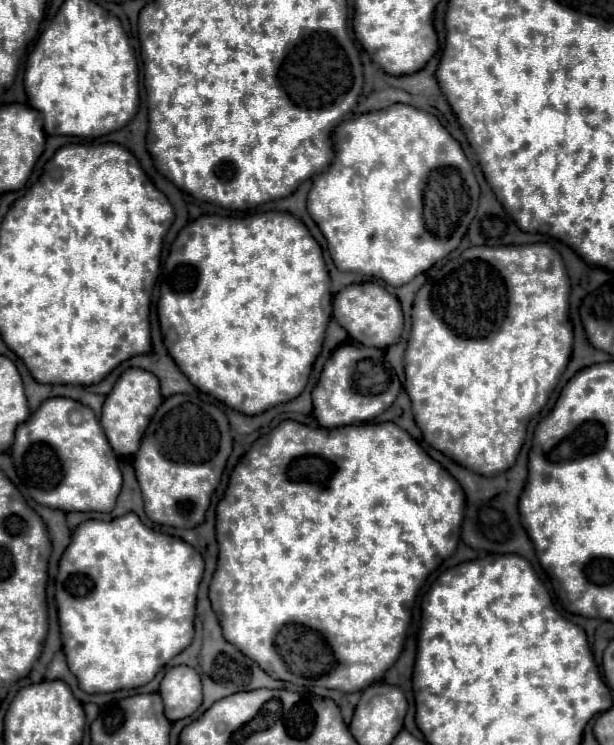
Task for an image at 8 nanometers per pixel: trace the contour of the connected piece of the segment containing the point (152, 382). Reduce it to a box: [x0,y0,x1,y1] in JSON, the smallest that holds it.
[101,367,163,457]

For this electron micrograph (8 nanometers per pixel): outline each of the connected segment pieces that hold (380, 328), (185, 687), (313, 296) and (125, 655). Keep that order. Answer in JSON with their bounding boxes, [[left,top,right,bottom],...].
[[333,281,403,349],[159,665,203,721],[157,211,331,415],[55,513,203,693]]

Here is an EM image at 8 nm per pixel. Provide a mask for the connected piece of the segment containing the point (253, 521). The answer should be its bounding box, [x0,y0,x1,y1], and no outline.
[209,419,465,693]

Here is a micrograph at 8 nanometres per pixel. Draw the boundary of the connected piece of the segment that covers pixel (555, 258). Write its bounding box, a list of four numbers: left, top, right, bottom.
[405,243,573,475]

